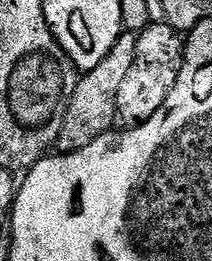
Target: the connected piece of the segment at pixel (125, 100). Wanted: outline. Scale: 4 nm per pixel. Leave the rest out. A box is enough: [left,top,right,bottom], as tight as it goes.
[116,22,186,128]

